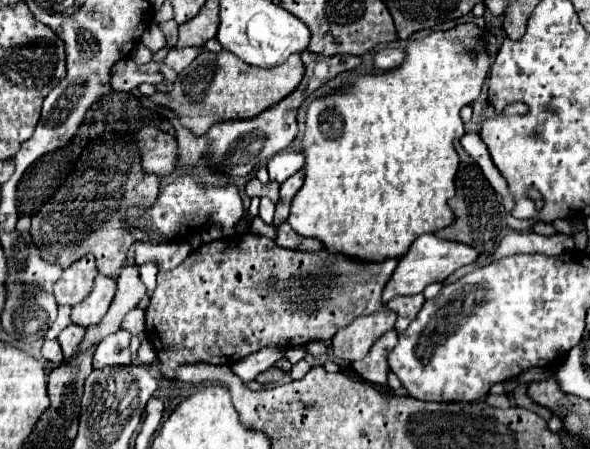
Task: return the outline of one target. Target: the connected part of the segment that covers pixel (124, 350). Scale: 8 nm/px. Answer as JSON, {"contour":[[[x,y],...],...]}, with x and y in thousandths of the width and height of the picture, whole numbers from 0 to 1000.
{"contour":[[[202,735],[192,748],[181,748],[161,780],[158,820],[168,824],[178,815],[219,815],[222,811],[219,757],[222,757],[222,744],[212,735]]]}

